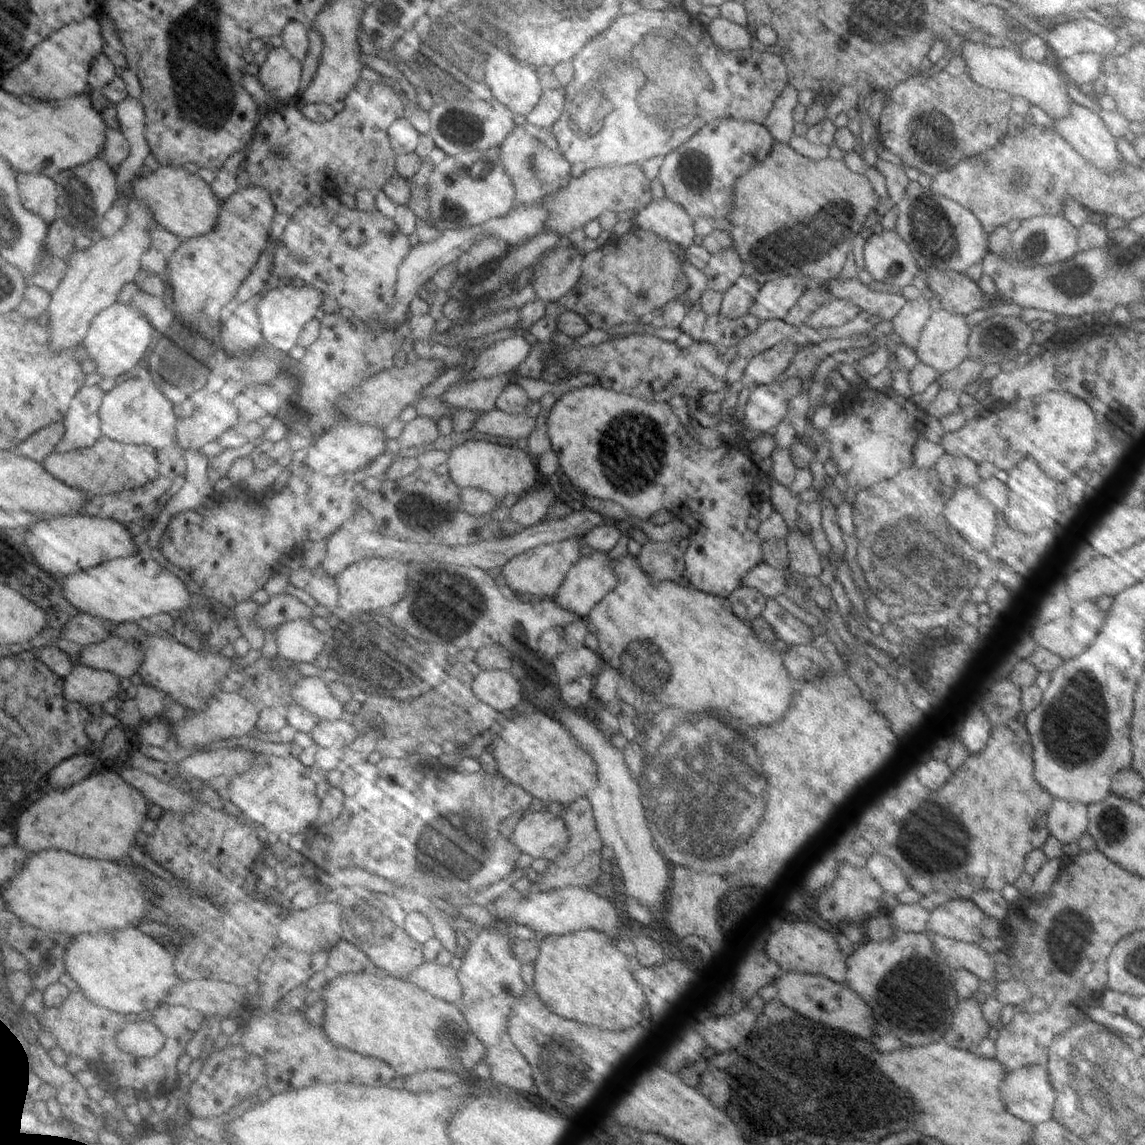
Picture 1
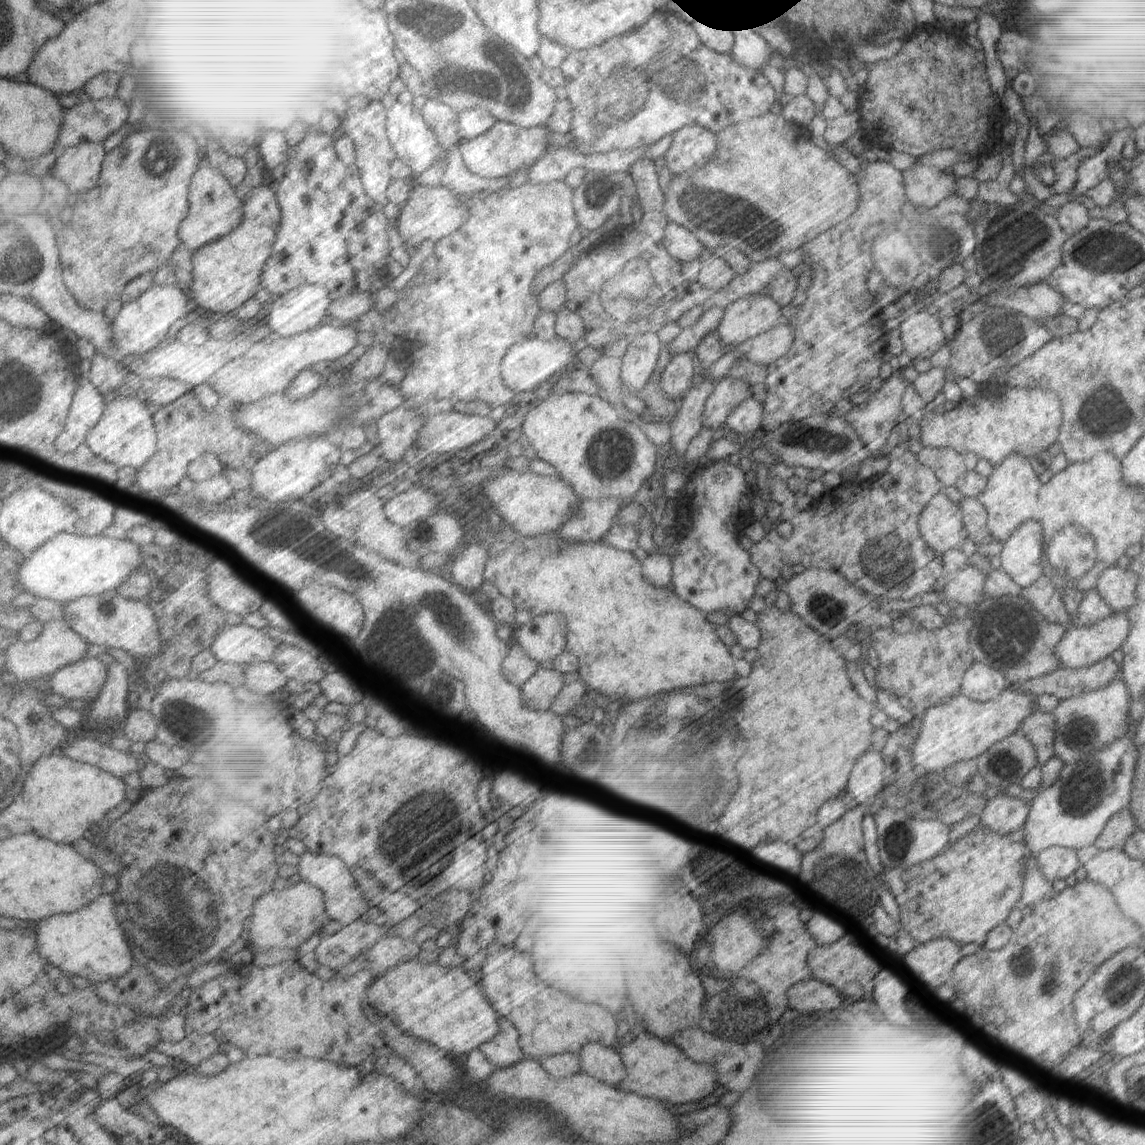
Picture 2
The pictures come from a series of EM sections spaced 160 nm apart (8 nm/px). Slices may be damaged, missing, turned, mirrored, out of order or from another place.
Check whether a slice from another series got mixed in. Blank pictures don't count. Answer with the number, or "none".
none

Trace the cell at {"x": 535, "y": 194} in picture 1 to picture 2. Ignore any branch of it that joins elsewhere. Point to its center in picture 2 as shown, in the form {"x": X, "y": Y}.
{"x": 503, "y": 151}

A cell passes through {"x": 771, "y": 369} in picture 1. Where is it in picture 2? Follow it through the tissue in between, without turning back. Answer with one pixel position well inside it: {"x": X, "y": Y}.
{"x": 728, "y": 394}

